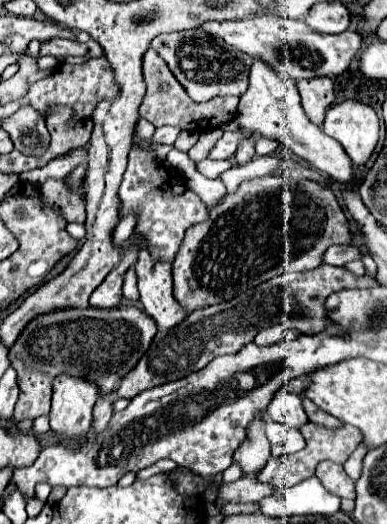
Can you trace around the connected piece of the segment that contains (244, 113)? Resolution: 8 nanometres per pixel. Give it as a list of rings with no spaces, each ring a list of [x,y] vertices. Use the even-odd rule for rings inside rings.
[[[254,60],[252,64],[250,86],[246,94],[240,98],[238,106],[238,122],[242,122],[244,128],[252,130],[254,134],[282,142],[298,158],[308,160],[314,168],[326,172],[328,176],[336,178],[342,184],[346,184],[352,178],[350,158],[334,138],[326,136],[322,128],[308,120],[300,106],[300,94],[296,84],[292,80],[278,76],[276,70],[270,70],[270,66],[266,66],[262,60]]]

